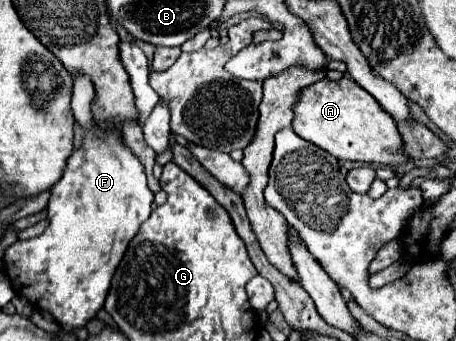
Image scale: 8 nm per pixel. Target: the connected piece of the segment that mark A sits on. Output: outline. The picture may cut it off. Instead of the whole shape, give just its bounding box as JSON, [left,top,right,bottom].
[291,75,409,167]

